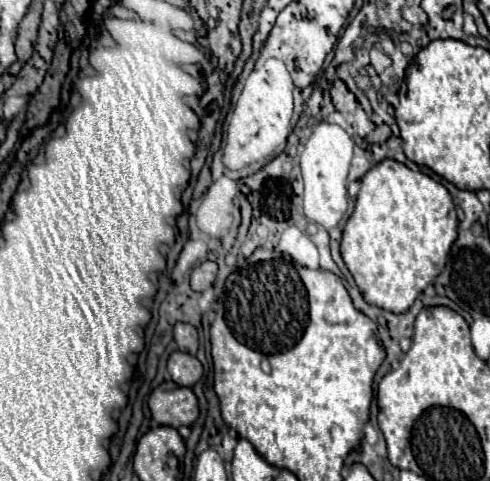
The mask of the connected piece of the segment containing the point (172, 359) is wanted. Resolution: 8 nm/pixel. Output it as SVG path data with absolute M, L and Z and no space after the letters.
M179 350L169 356L167 370L169 370L173 382L179 386L193 386L203 376L201 362L195 356L191 356L187 352L179 352Z

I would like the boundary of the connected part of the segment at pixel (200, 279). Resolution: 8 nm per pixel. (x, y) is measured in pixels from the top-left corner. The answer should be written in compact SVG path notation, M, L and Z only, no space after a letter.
M201 262L197 268L191 272L191 288L197 292L203 292L213 286L217 278L217 264L215 262Z

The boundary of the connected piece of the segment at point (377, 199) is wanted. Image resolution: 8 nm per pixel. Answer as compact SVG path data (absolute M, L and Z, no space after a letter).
M383 160L373 166L361 178L361 190L355 200L355 210L349 216L343 238L341 238L341 256L355 278L357 288L361 290L365 302L385 308L389 312L405 312L409 304L431 284L441 268L445 266L449 248L457 238L457 214L455 204L443 184L433 180L429 174L413 172L397 160Z

